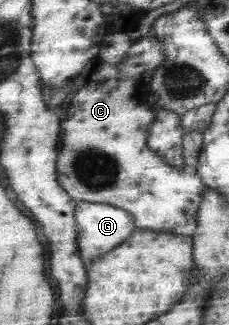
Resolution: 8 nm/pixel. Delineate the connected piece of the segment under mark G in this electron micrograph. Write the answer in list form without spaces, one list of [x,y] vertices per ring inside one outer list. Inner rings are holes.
[[[80,202],[77,219],[79,222],[80,255],[87,263],[89,271],[96,259],[104,257],[104,254],[122,245],[128,237],[132,237],[139,230],[132,212],[107,203]]]

